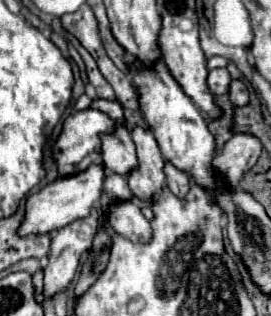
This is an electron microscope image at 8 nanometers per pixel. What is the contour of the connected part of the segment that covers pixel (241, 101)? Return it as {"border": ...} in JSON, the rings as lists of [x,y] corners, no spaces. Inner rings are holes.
{"border":[[[231,81],[231,85],[229,85],[229,99],[231,99],[231,103],[237,105],[237,107],[245,105],[245,103],[249,101],[249,91],[247,91],[247,87],[245,87],[241,81]]]}

